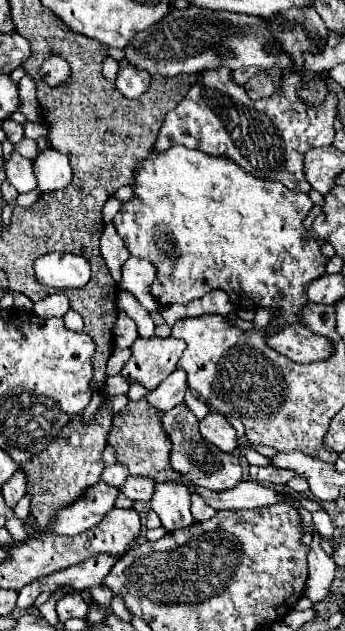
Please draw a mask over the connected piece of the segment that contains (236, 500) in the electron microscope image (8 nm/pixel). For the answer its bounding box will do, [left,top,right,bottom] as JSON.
[196,481,286,511]

